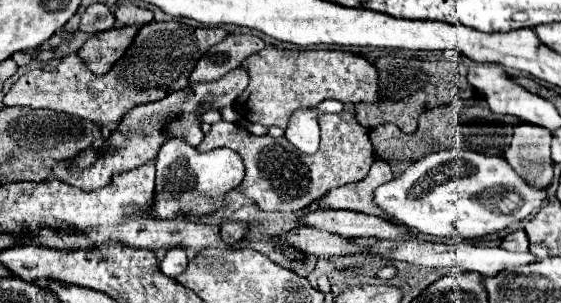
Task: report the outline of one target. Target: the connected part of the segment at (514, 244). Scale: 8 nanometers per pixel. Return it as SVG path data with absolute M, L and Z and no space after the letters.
M523 230L509 234L507 238L501 240L501 248L509 250L509 252L527 252L529 250L529 238L525 236Z

